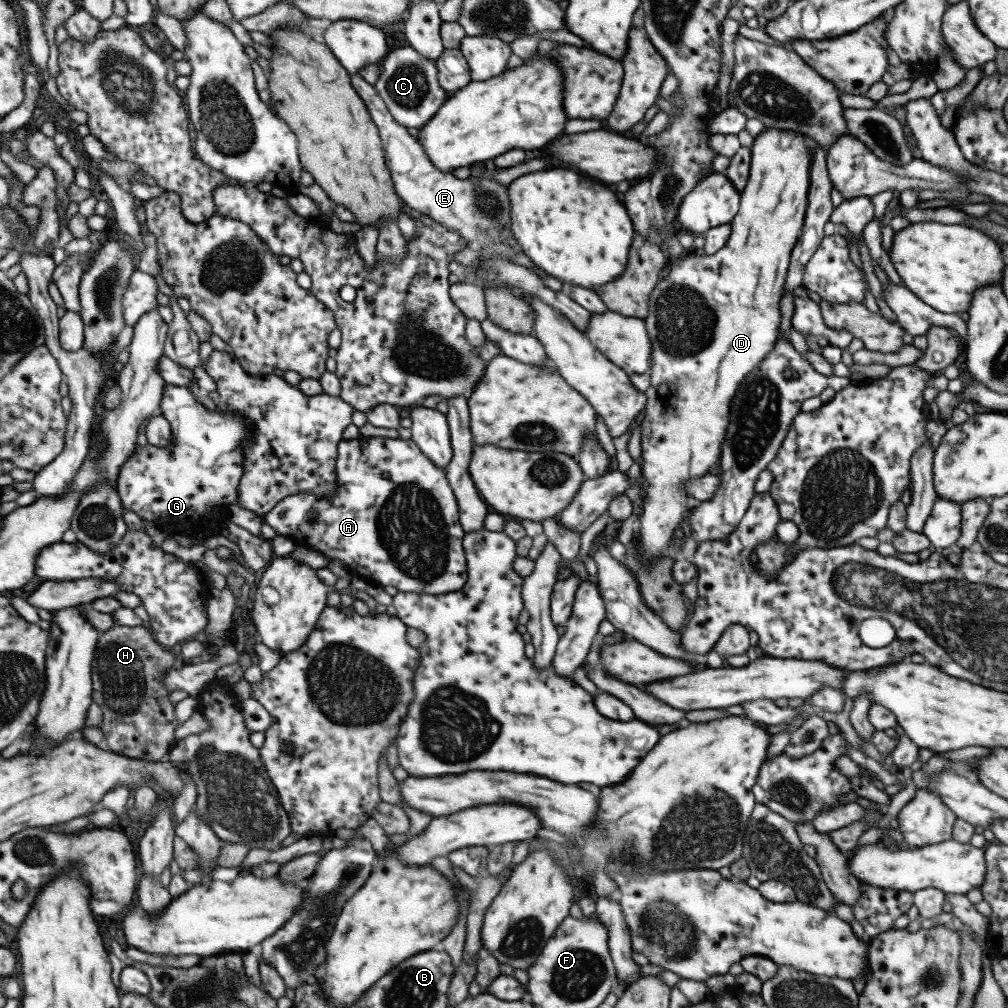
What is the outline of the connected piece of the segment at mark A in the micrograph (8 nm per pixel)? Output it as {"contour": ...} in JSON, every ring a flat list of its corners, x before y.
{"contour":[[358,436,355,439,342,439,337,446,336,467,341,482,336,486,333,496,318,498,316,494,303,491,292,496,286,496,278,502,272,510,263,515,262,522,272,526,276,534,289,537,297,543,307,544,308,547,321,552,329,560,342,560,355,576,368,578,382,587,394,586,402,592,428,593,441,595,446,592,460,590,467,581,467,560,463,549,463,536,465,532,459,520,459,506,452,488,446,478,444,469,438,468,419,448,412,439,392,439,386,436]]}

